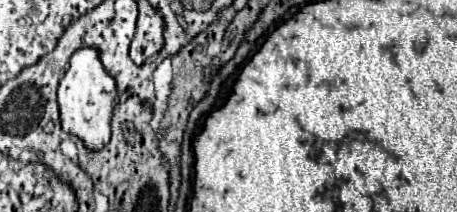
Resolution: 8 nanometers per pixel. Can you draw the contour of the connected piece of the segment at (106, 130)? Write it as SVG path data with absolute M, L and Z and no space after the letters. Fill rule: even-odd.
M78 48L72 58L64 78L58 84L58 106L60 106L60 124L66 134L72 134L84 142L92 152L104 148L110 142L110 118L116 104L116 82L106 72L100 60L98 48Z

